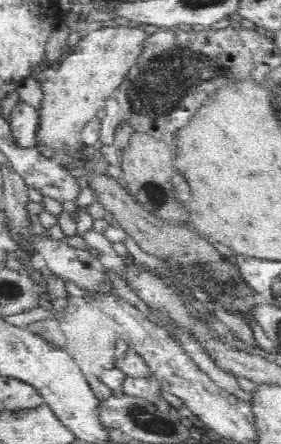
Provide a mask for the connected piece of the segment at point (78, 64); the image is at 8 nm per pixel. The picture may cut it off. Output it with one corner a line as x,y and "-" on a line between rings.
125,25
105,26
98,28
98,30
94,29
72,46
69,55
64,55
56,64
55,77
42,83
43,98
39,110
38,146
52,148
56,152
58,160
62,160
62,164
68,164
68,166
76,168
77,161
73,160
71,156
74,151
83,146
81,130
88,122
94,120
100,108
105,108
108,98
122,84
128,71
138,64
138,58
146,50
148,36
150,36
150,32
146,32
142,28
132,28
132,26

